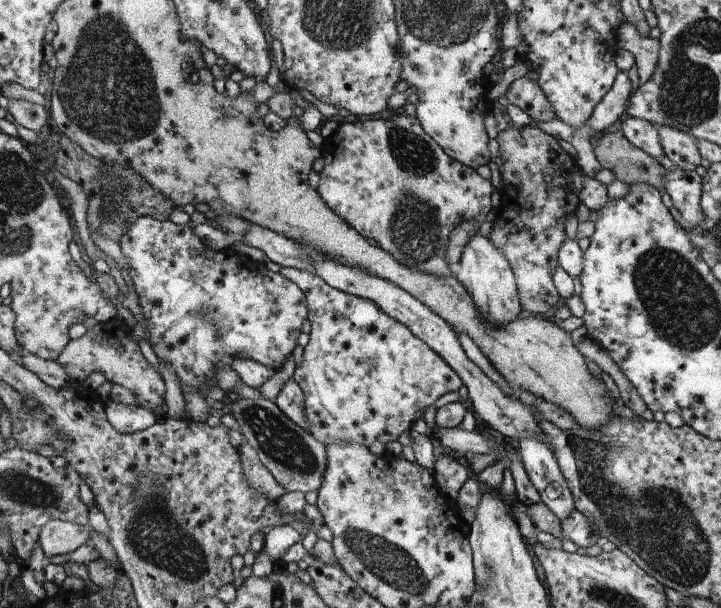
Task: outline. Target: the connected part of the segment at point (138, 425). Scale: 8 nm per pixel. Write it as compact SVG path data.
M107 399L104 407L110 424L120 432L143 431L158 420L153 411L140 406L126 406Z

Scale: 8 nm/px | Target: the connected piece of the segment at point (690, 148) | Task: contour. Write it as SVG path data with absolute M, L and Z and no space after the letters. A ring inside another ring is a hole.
M656 124L654 126L657 128L665 155L677 164L678 169L694 171L698 168L701 154L696 139L691 134L673 126Z

